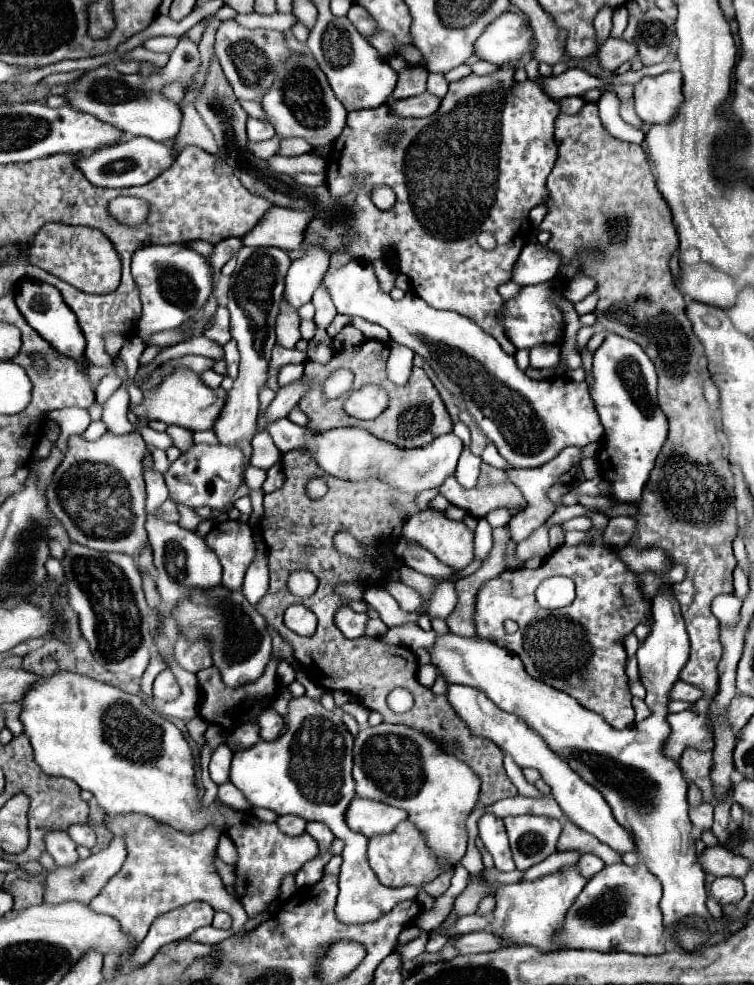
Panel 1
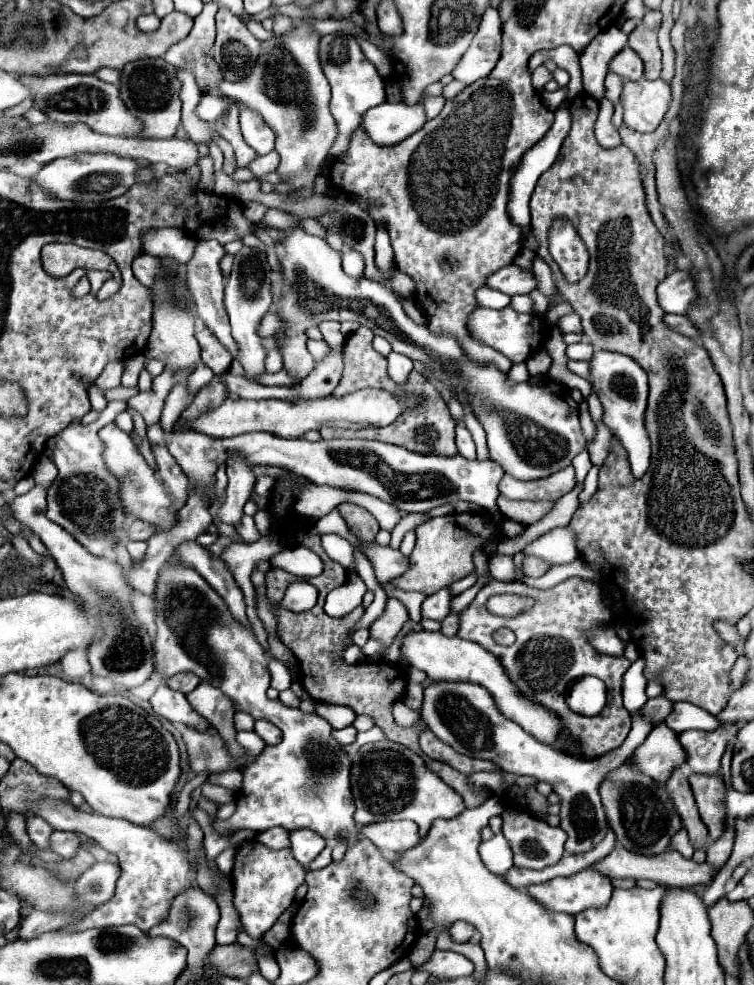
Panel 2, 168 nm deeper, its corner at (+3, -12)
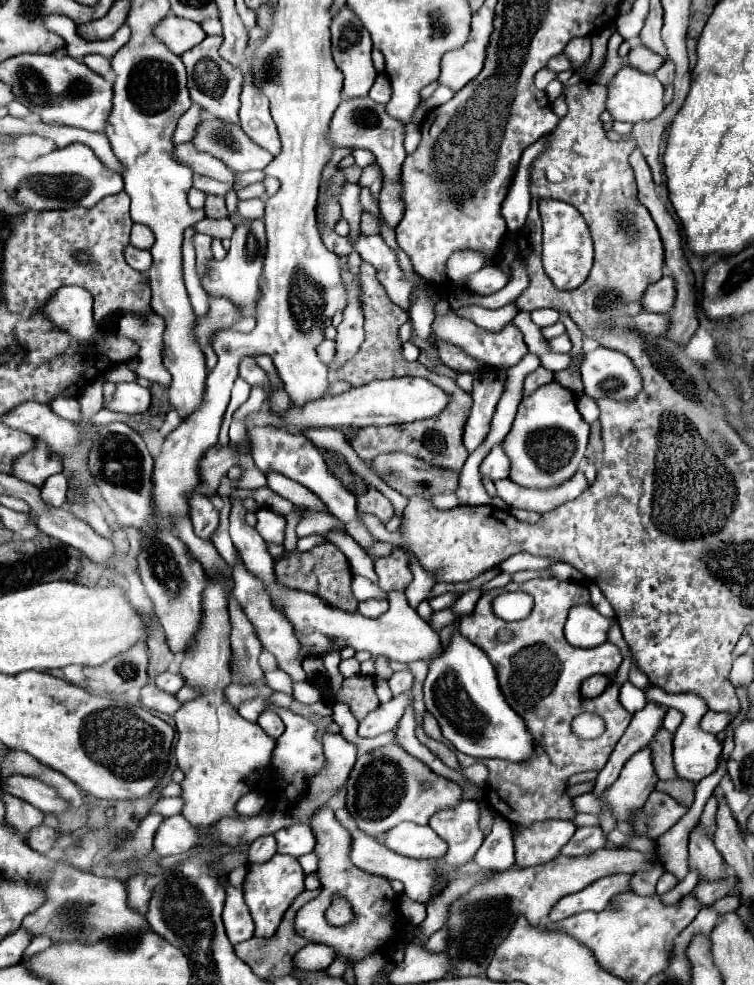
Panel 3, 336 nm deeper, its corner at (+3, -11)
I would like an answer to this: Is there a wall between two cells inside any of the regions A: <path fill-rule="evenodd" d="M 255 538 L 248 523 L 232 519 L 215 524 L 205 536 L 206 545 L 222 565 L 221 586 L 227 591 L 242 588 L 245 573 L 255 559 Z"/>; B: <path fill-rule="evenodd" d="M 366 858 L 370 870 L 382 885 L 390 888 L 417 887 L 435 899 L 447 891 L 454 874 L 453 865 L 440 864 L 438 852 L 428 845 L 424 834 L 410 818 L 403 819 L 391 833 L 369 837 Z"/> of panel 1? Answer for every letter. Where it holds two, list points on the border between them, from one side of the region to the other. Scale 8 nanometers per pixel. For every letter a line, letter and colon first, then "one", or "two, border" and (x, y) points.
A: one
B: two, border (452, 867), (450, 870), (446, 870), (439, 876), (425, 882), (419, 888)

